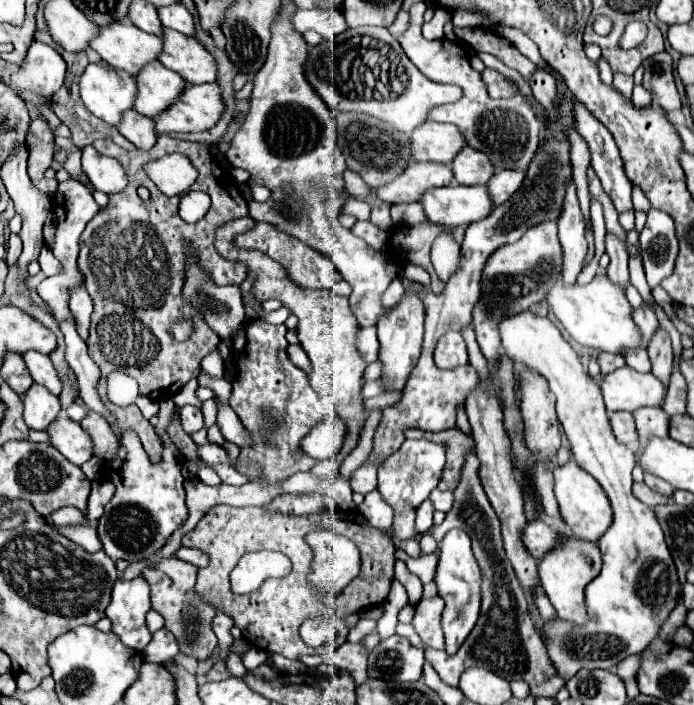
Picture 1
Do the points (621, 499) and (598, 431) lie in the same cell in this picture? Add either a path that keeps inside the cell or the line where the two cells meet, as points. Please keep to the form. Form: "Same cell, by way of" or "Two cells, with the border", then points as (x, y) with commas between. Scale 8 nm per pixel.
Same cell, by way of (611, 465)

